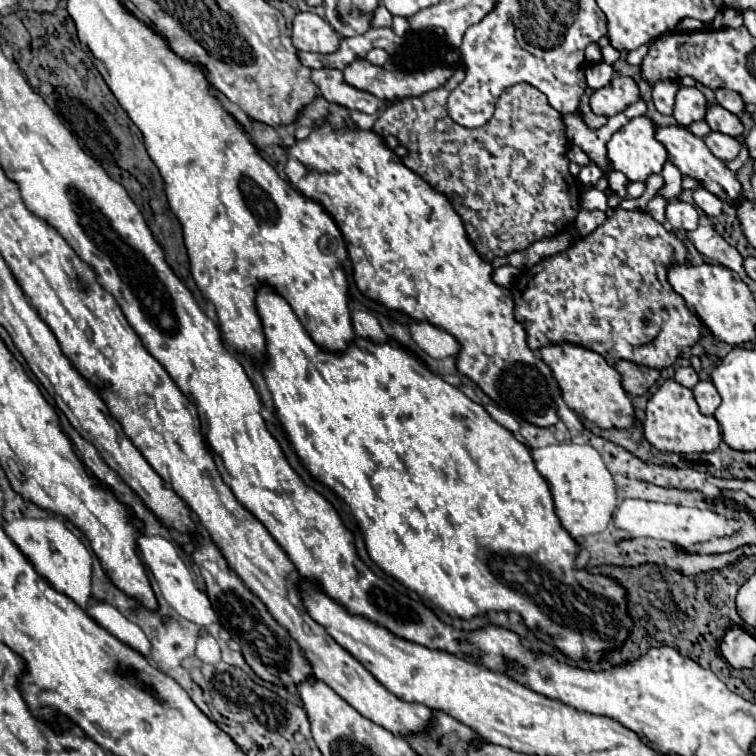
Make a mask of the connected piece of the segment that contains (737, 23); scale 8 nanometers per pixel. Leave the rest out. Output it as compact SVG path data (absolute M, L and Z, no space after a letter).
M723 8L718 11L712 22L712 27L715 30L721 29L721 26L727 28L739 28L743 25L743 17L741 13L731 8Z

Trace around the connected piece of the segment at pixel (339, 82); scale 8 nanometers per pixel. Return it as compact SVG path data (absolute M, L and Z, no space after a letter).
M321 68L321 70L313 70L313 82L319 88L319 94L333 104L339 104L347 110L355 110L355 112L365 112L365 114L377 114L379 112L379 100L363 90L357 90L353 86L349 86L343 80L343 72L341 70L333 70L333 68Z

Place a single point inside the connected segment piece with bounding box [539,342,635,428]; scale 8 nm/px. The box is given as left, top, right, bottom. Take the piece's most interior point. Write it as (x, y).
(589, 386)

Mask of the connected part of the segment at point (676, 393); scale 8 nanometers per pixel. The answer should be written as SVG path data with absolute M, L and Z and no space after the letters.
M665 380L645 408L645 438L661 452L711 452L719 446L721 428L711 416L703 416L693 392L675 380Z

